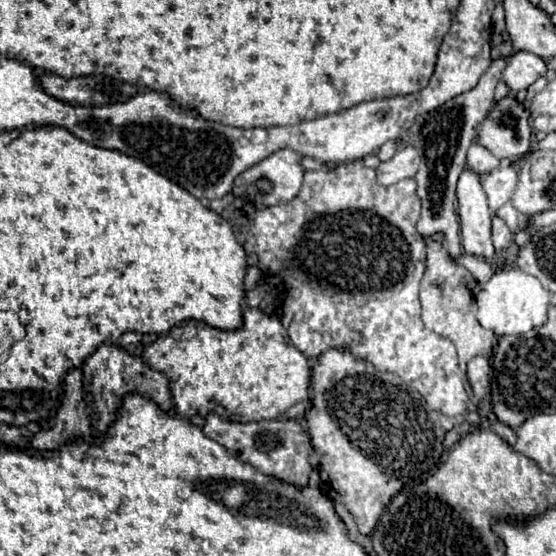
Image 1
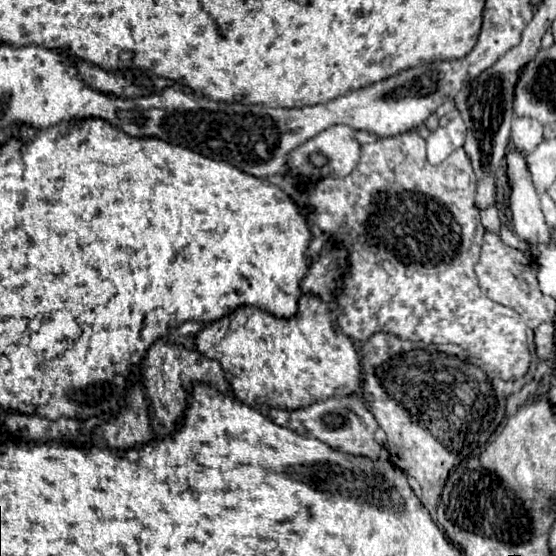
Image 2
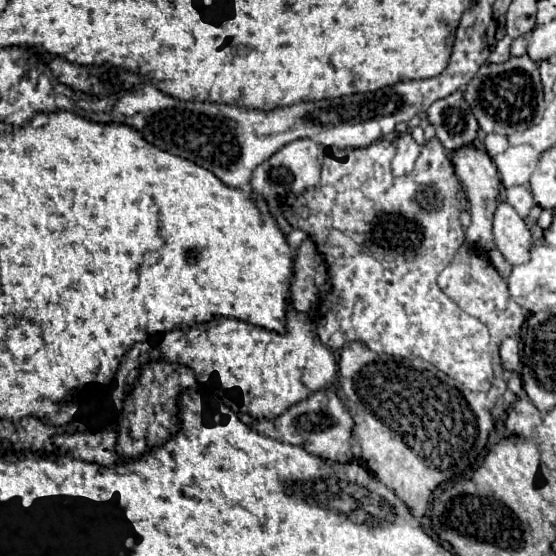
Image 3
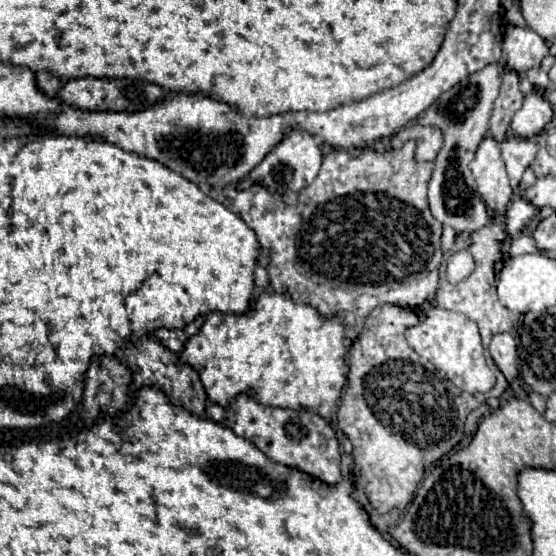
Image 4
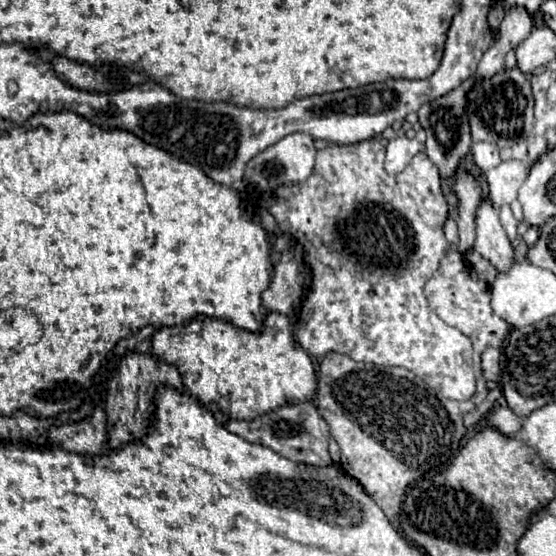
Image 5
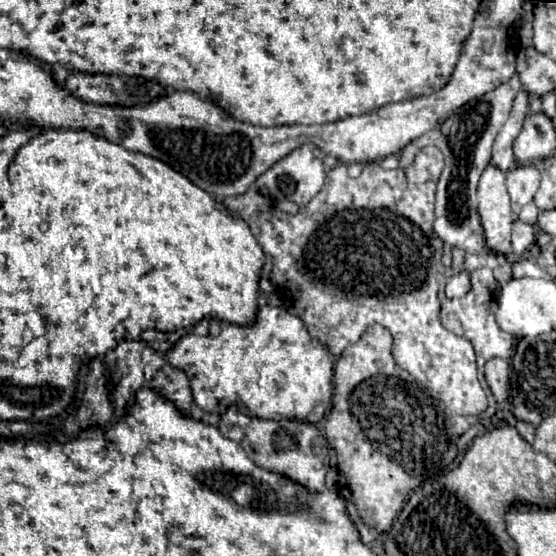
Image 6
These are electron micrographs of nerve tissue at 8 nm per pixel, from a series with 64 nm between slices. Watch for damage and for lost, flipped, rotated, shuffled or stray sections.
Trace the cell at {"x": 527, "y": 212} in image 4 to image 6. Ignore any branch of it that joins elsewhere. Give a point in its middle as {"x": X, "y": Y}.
{"x": 524, "y": 235}

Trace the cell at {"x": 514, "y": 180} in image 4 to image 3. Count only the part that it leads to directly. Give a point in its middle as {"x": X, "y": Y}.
{"x": 516, "y": 166}

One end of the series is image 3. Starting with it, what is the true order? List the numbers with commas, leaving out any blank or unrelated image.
3, 5, 2, 1, 6, 4

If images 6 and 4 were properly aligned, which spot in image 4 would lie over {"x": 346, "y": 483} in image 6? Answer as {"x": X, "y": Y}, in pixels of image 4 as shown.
{"x": 362, "y": 469}

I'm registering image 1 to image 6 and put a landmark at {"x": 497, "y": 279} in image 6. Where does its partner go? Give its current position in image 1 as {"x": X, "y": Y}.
{"x": 476, "y": 278}

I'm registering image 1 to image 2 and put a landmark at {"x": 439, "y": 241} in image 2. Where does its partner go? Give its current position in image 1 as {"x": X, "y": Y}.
{"x": 384, "y": 262}

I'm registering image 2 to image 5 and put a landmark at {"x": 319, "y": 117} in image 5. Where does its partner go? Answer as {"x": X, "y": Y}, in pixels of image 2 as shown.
{"x": 359, "y": 109}

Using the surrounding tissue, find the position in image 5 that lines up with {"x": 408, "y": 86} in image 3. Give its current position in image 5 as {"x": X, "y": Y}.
{"x": 399, "y": 86}

